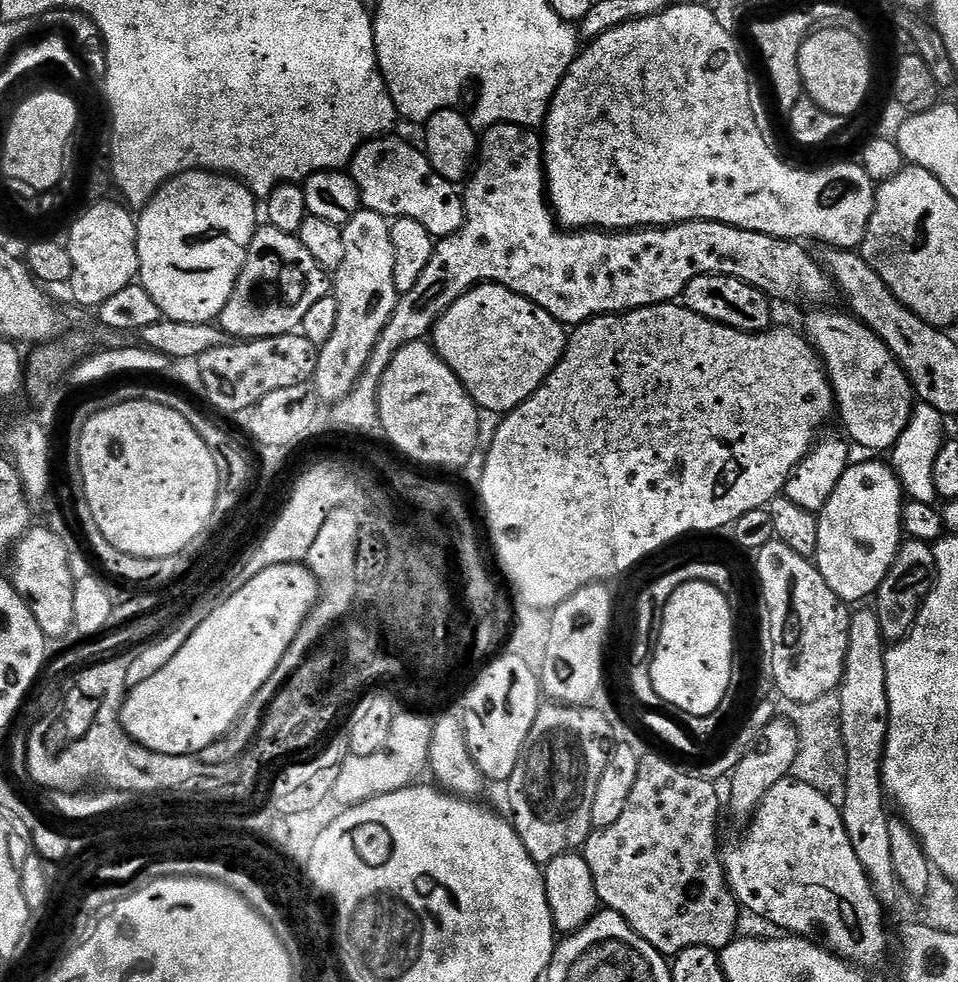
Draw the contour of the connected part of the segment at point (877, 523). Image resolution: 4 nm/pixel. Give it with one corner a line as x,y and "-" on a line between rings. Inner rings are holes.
880,458
868,459
872,460
864,460
861,464
849,463
846,474
842,474
838,486
834,486
834,494
830,494
830,502
826,502
818,514
818,550
814,563
822,578
826,578
826,586
830,586
830,590
834,590
834,594
838,594
838,598
845,602
864,602
867,596
868,599
875,597
904,536
905,489
890,463

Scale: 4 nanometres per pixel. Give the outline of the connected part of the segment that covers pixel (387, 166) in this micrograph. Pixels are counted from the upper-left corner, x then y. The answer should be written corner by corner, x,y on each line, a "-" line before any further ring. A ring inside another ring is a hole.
385,134
375,140
367,140
353,154
350,165
350,174
360,191
360,203
367,211
387,216
389,221
414,218
414,222
422,222
422,226
426,226
426,230
430,230
430,234
437,238
454,234
464,225
464,197
461,189
453,181
442,178
442,174
434,170
427,155
417,145
416,148
399,140
396,134

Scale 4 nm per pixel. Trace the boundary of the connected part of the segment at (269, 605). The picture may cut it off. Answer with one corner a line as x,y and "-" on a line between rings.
304,562
270,566
250,578
238,594
222,601
210,618
186,638
182,650
178,650
158,674
146,678
146,682
135,685
125,695
124,707
118,713
129,739
141,748
164,755
195,757
209,751
240,719
248,703
266,684
266,678
278,670
282,654
286,654
290,642
294,642
302,622
319,598
320,583

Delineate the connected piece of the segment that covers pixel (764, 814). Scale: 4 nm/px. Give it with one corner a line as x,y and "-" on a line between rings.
791,778
778,782
778,786
774,786
774,790
770,790
770,794
766,794
766,798
762,798
755,816
751,817
750,823
747,825
747,827
749,826
748,833
733,848
725,847
723,849
724,874
728,877
728,886
732,890
732,895
736,897
737,904
745,913
753,912
758,919
769,920
781,933
802,936
805,940
819,942
828,951
843,956
845,960
857,966
876,964
883,958
884,951
888,948
888,932
884,929
886,909
876,897
876,891
868,881
868,875
862,862
858,862
858,854
854,854
854,846
850,846
850,834
846,834
846,826
840,816
840,808
837,805
832,805
832,798
829,793
820,792
805,782

